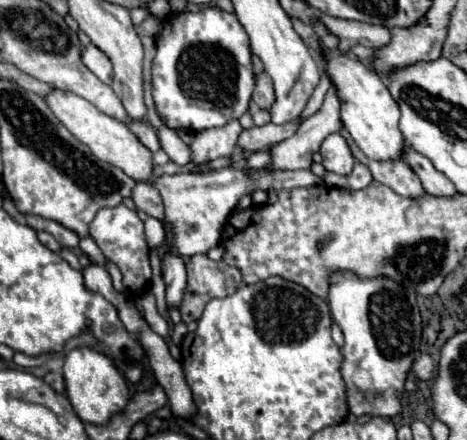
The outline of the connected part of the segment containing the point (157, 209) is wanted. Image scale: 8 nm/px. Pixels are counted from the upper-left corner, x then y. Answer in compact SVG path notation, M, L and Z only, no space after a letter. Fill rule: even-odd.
M136 183L132 189L132 199L136 201L136 207L142 209L146 215L152 215L156 219L164 219L164 205L158 189L150 183Z

